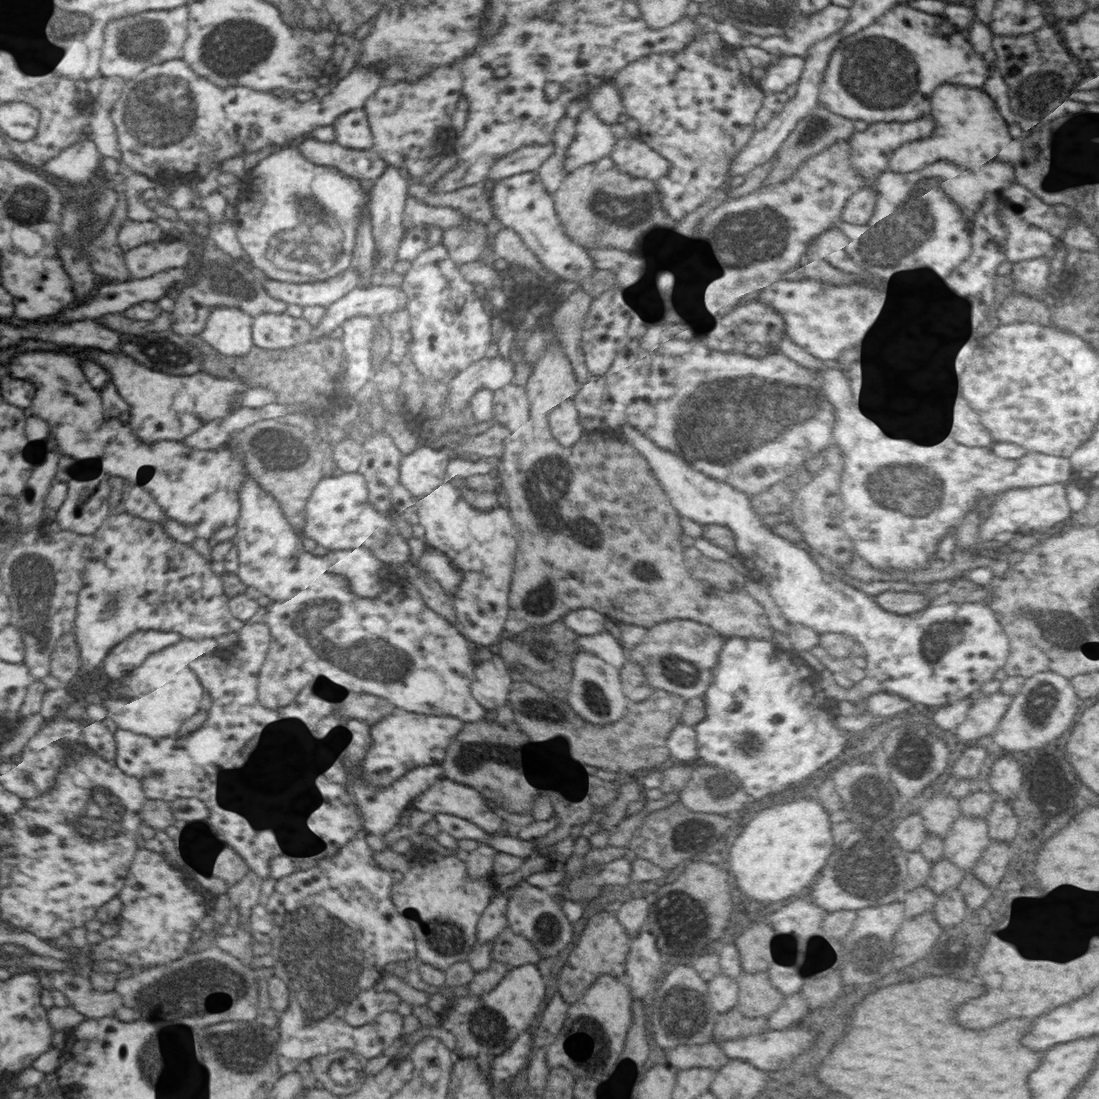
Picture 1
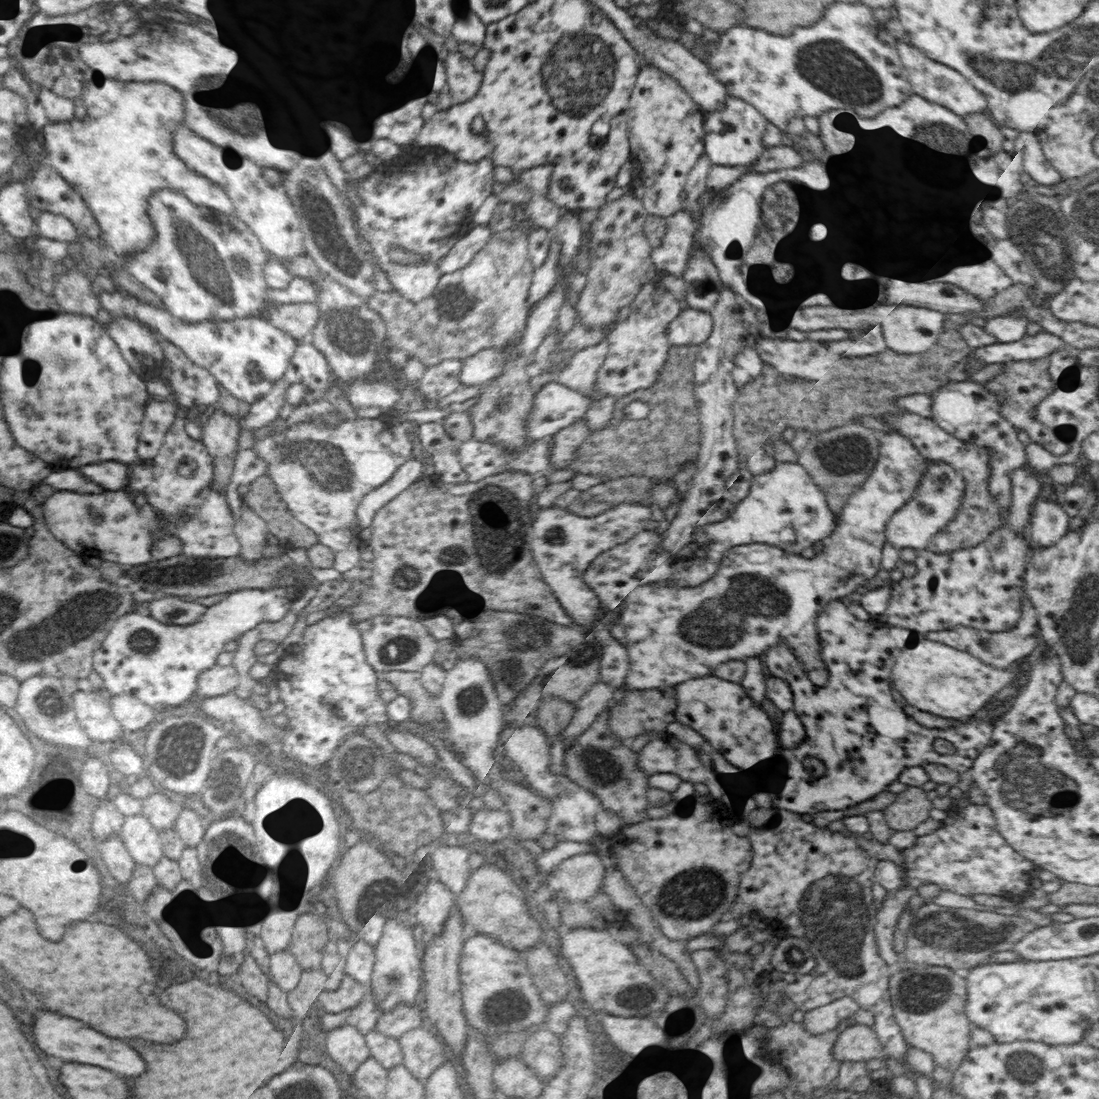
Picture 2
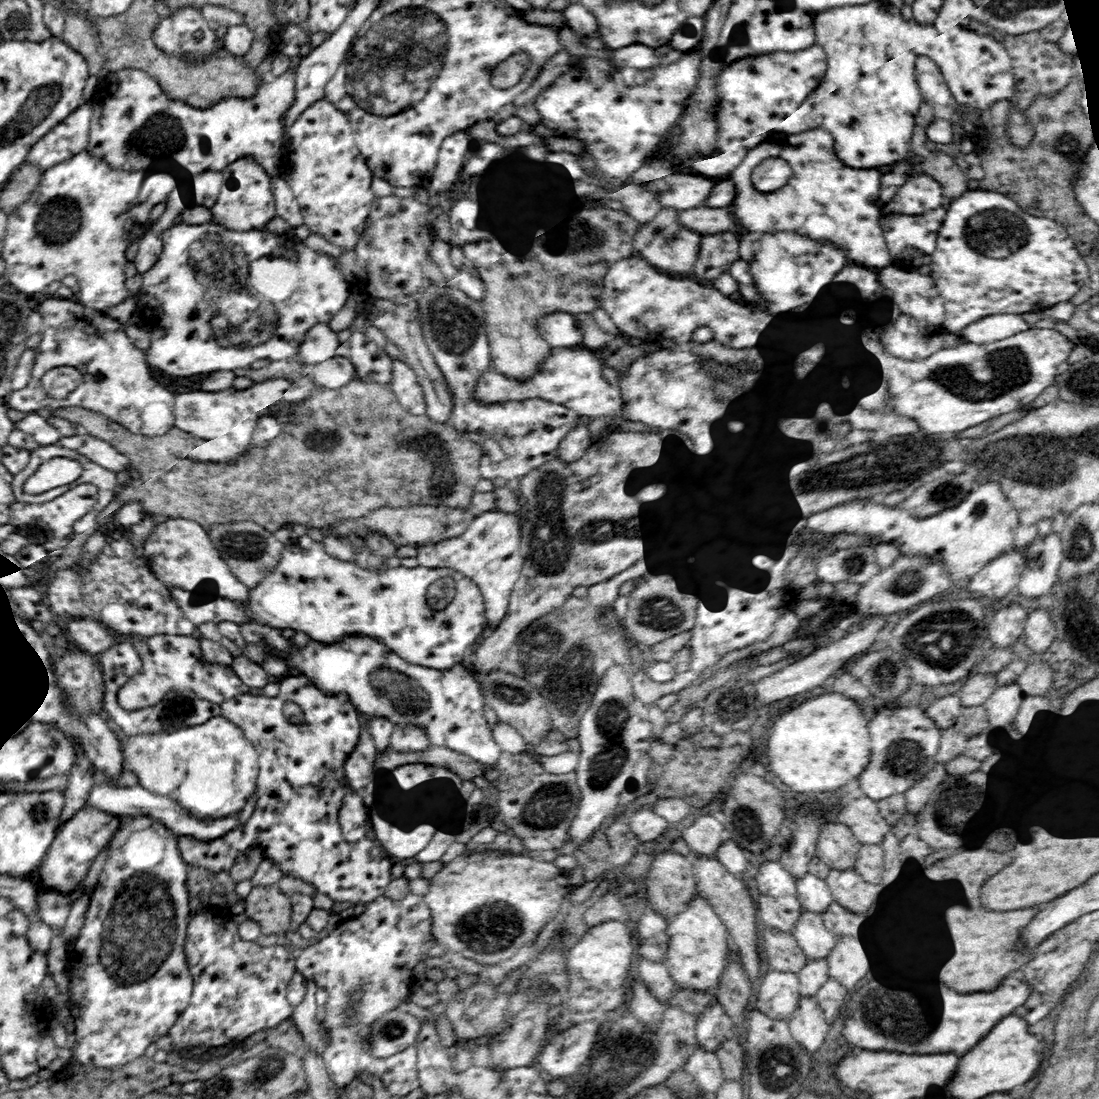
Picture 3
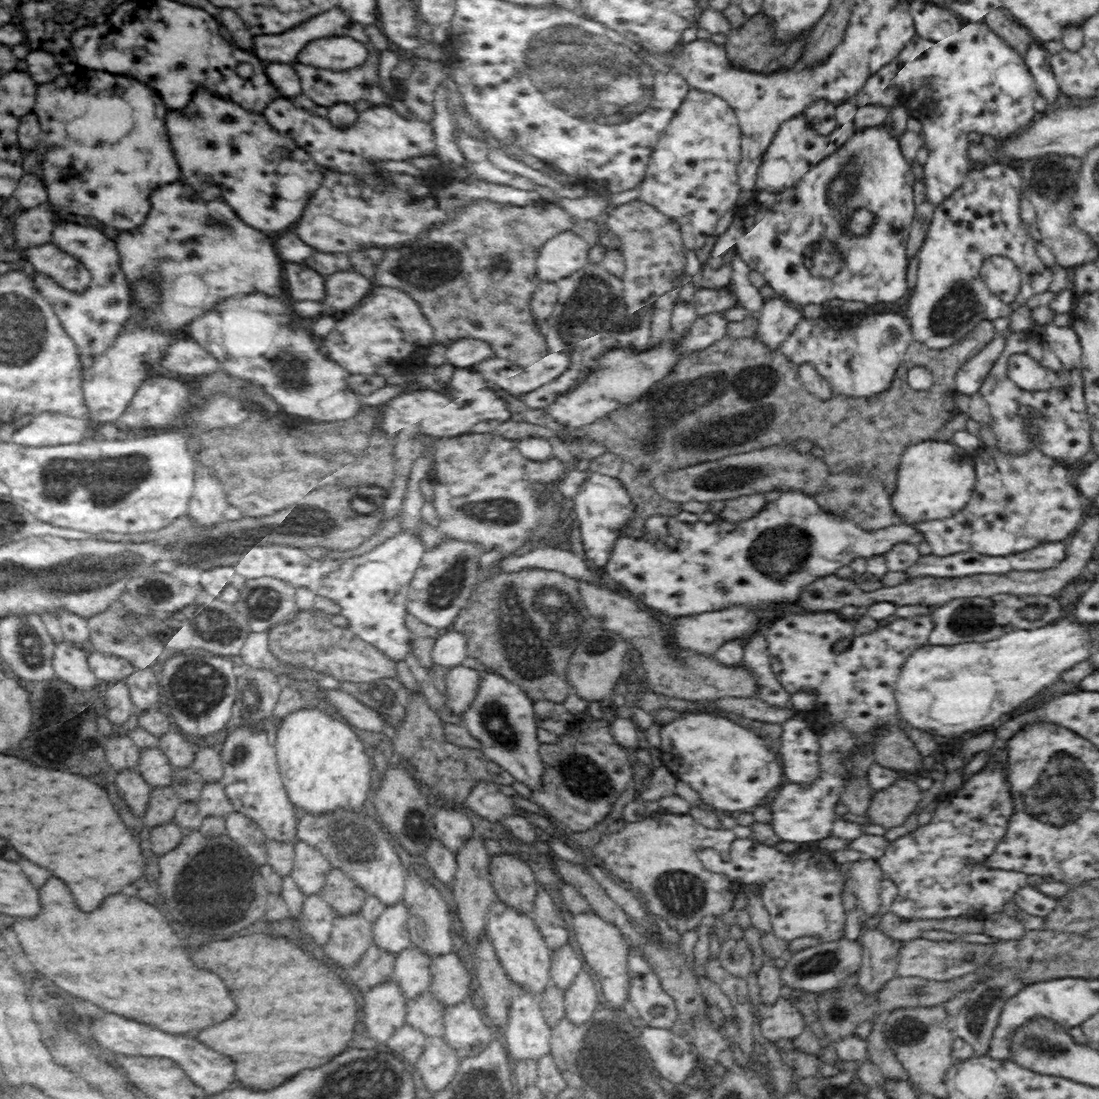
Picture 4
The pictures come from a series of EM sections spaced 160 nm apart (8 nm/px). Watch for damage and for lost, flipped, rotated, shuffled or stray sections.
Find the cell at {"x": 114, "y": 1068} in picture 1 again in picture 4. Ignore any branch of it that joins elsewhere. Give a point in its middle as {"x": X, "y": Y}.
{"x": 1069, "y": 1002}

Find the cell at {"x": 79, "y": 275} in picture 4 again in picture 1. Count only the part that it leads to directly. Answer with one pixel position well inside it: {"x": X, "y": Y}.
{"x": 821, "y": 318}

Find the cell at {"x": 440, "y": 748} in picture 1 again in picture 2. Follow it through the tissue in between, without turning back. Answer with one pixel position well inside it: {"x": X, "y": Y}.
{"x": 724, "y": 714}

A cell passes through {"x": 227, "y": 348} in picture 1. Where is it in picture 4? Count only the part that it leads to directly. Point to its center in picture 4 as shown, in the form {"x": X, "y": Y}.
{"x": 949, "y": 299}

